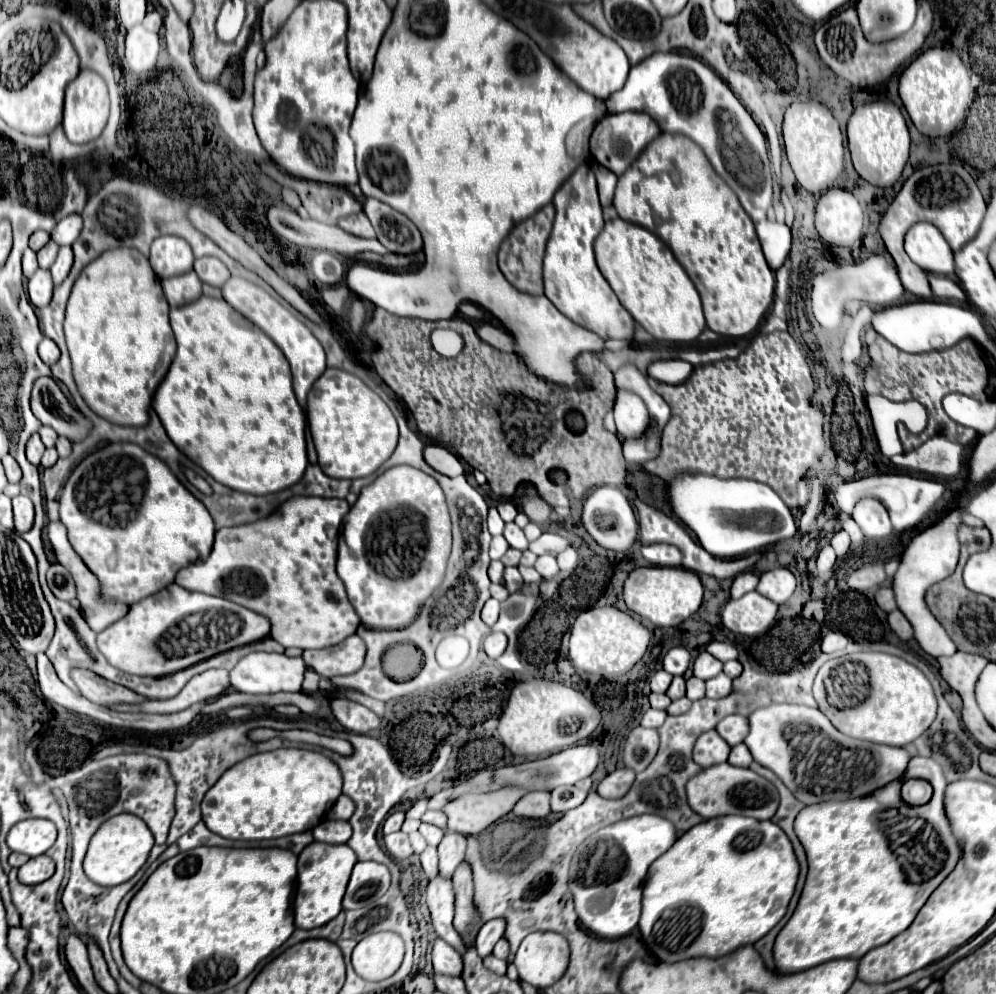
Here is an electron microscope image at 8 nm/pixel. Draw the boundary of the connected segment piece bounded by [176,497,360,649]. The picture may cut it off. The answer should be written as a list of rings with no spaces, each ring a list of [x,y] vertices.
[[[292,497],[266,519],[216,531],[216,541],[210,557],[202,563],[194,563],[180,569],[176,575],[176,583],[184,589],[224,597],[252,611],[264,613],[272,621],[270,637],[284,647],[298,647],[298,649],[332,647],[350,637],[352,633],[356,633],[360,623],[356,611],[346,601],[348,597],[344,593],[344,585],[336,575],[338,529],[348,511],[350,505],[346,499]]]

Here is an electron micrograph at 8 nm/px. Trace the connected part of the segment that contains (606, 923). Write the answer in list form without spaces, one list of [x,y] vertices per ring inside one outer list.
[[[638,815],[600,829],[584,845],[570,865],[570,891],[582,925],[596,937],[616,941],[630,935],[640,921],[642,889],[648,867],[678,839],[672,821],[656,815]]]

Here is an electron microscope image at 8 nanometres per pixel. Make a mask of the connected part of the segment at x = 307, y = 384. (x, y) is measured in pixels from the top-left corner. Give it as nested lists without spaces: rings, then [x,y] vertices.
[[[230,277],[224,287],[222,287],[222,297],[246,319],[250,319],[254,325],[258,325],[286,355],[290,367],[292,367],[292,377],[294,377],[294,393],[300,403],[300,407],[306,411],[306,395],[314,381],[326,371],[326,355],[320,345],[320,341],[310,333],[310,329],[298,321],[284,305],[280,305],[272,295],[268,295],[262,287],[242,279],[242,277]]]

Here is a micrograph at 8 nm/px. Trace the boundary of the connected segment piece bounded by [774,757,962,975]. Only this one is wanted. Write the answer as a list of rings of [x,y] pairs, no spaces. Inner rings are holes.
[[[914,757],[900,781],[892,781],[876,793],[856,799],[858,803],[852,803],[850,799],[836,803],[828,801],[820,805],[808,805],[798,813],[794,831],[808,855],[808,879],[794,915],[778,933],[774,943],[774,971],[778,975],[788,971],[806,971],[808,967],[816,967],[832,959],[860,959],[870,949],[886,945],[912,925],[922,905],[960,861],[962,849],[944,811],[946,787],[948,781],[940,763],[936,763],[932,757]],[[910,777],[926,779],[934,787],[934,797],[922,807],[910,807],[902,801],[900,787]],[[888,809],[894,809],[892,849],[886,831],[880,827],[880,813]]]

